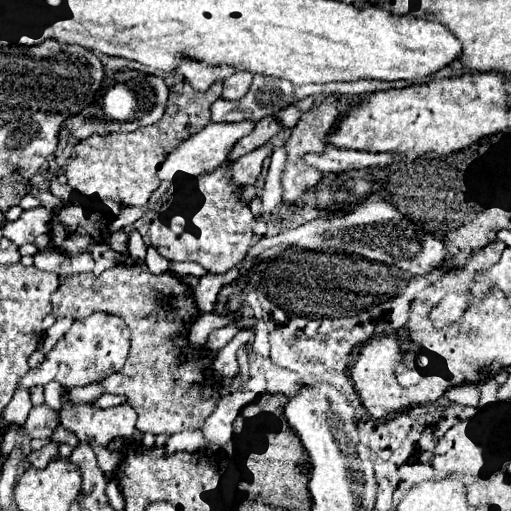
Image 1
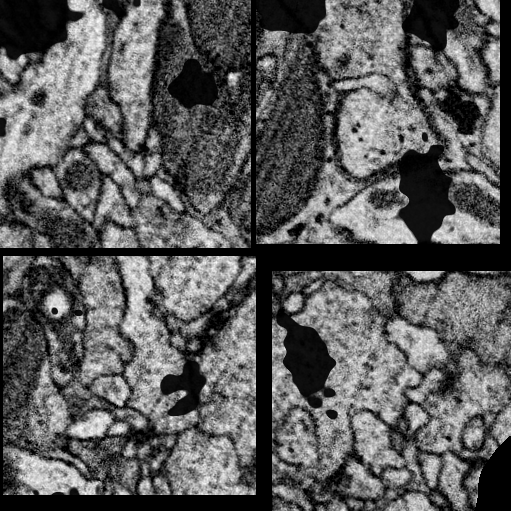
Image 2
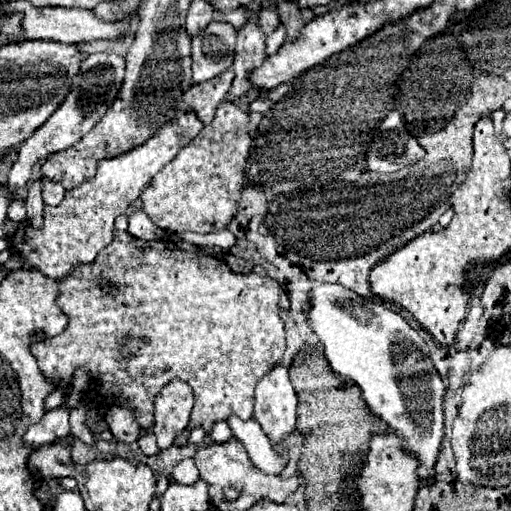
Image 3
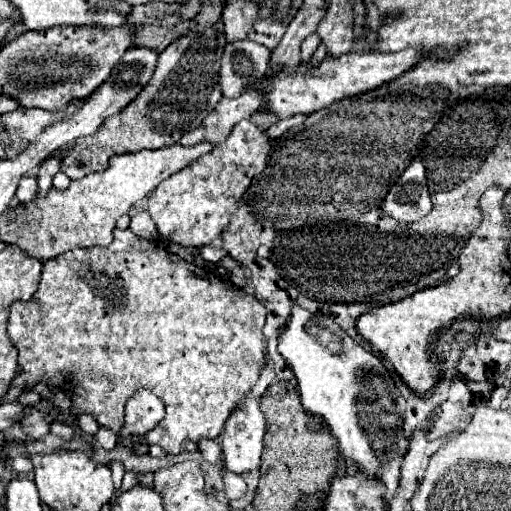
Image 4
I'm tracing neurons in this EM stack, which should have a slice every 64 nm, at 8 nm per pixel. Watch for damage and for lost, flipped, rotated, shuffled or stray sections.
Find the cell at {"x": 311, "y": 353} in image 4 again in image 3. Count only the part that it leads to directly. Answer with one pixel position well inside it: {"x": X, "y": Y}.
{"x": 376, "y": 348}

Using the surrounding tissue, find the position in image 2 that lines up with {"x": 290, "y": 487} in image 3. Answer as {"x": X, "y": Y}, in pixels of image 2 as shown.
{"x": 503, "y": 385}

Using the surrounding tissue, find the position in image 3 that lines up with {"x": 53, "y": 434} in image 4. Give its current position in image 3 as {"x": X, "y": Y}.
{"x": 89, "y": 444}

